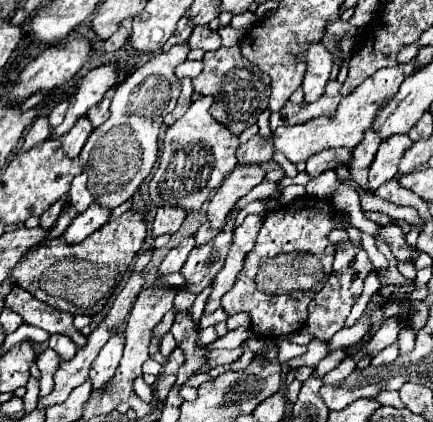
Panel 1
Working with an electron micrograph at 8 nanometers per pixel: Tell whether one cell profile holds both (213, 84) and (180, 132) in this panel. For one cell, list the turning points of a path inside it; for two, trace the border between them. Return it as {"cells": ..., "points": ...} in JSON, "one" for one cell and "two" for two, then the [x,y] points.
{"cells":"two","points":[[201,95],[211,96],[214,99],[214,103],[210,108],[210,114],[216,120],[218,120],[218,122],[221,123]]}

